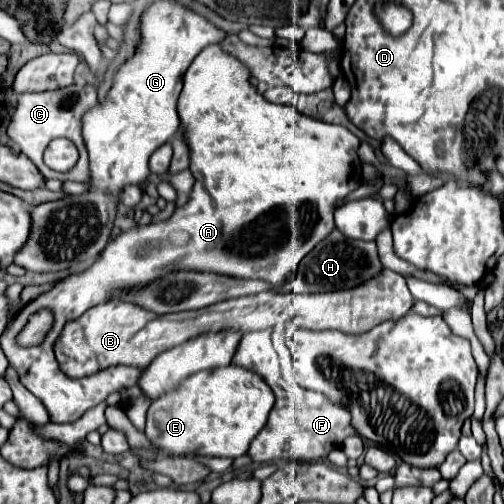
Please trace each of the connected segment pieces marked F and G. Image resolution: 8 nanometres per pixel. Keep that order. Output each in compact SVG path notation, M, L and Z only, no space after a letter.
M292 321L278 323L271 331L250 331L244 333L240 339L240 345L236 349L236 355L232 359L232 365L252 369L258 373L274 391L276 403L270 411L266 427L256 435L252 441L248 455L254 463L272 463L272 461L320 461L324 459L332 449L342 447L342 441L350 435L358 435L354 425L350 425L350 411L342 409L340 405L334 405L322 397L322 393L300 389L294 377L292 367L292 353L286 347L284 334L286 329L296 327Z
M154 1L146 13L140 17L140 37L142 43L132 59L128 59L116 73L114 85L108 93L108 99L102 105L92 107L82 119L82 135L90 155L90 193L86 195L66 195L60 201L50 201L36 205L32 209L32 233L28 243L20 253L16 253L14 263L36 273L46 271L64 271L64 269L80 269L92 263L110 239L110 231L114 225L118 193L124 185L146 181L150 175L148 159L150 155L164 143L168 143L180 127L180 119L176 113L176 101L182 91L182 75L186 73L192 59L208 45L222 41L224 33L210 25L204 17L188 11L186 7L174 1Z

